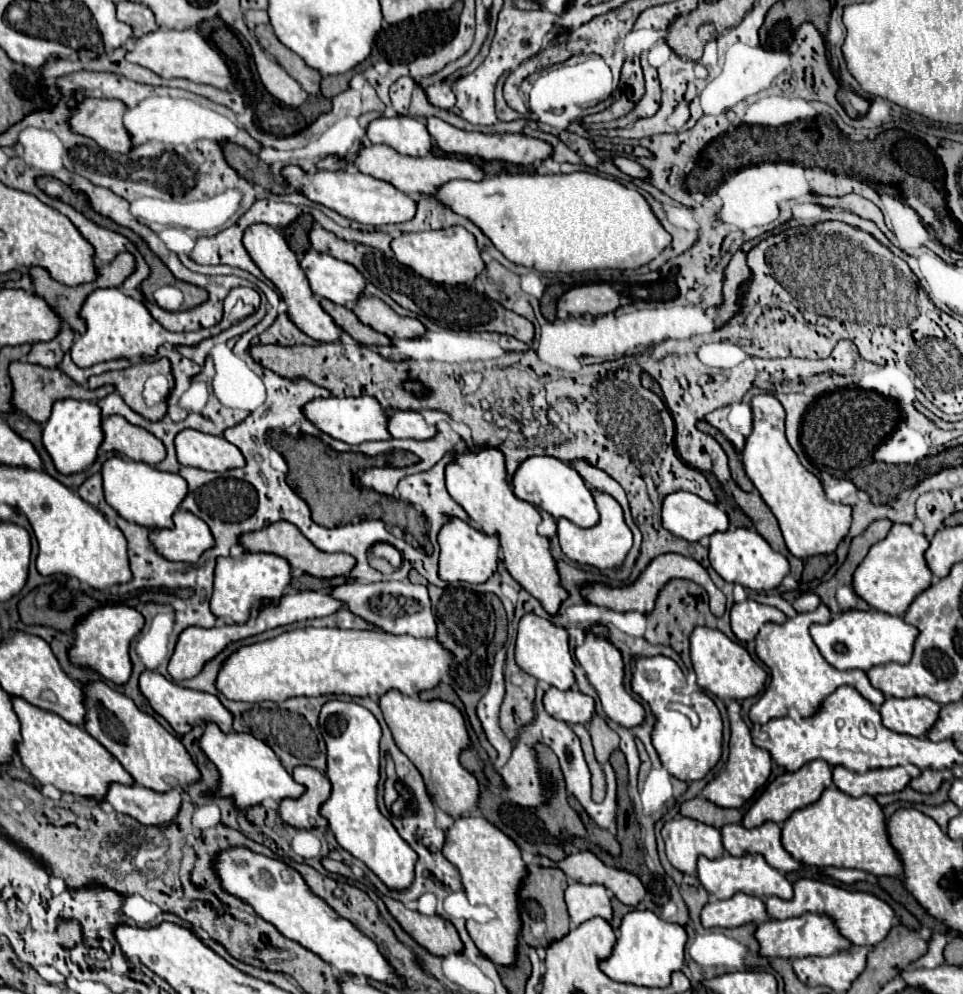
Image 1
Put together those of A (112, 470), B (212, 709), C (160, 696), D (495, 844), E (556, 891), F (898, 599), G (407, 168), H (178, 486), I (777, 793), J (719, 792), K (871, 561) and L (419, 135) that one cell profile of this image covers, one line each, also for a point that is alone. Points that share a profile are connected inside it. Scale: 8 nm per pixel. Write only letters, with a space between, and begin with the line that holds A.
A H
B C
D
E
F K
G
I
J
L

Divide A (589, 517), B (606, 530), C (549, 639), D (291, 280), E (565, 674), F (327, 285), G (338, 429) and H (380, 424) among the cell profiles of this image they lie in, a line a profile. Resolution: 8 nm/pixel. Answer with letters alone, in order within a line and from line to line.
A
B
C E
D
F
G H

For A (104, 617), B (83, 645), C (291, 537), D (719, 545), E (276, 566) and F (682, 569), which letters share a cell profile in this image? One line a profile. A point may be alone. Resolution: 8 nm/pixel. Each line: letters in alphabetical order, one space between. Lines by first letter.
A B
C
D
E
F

